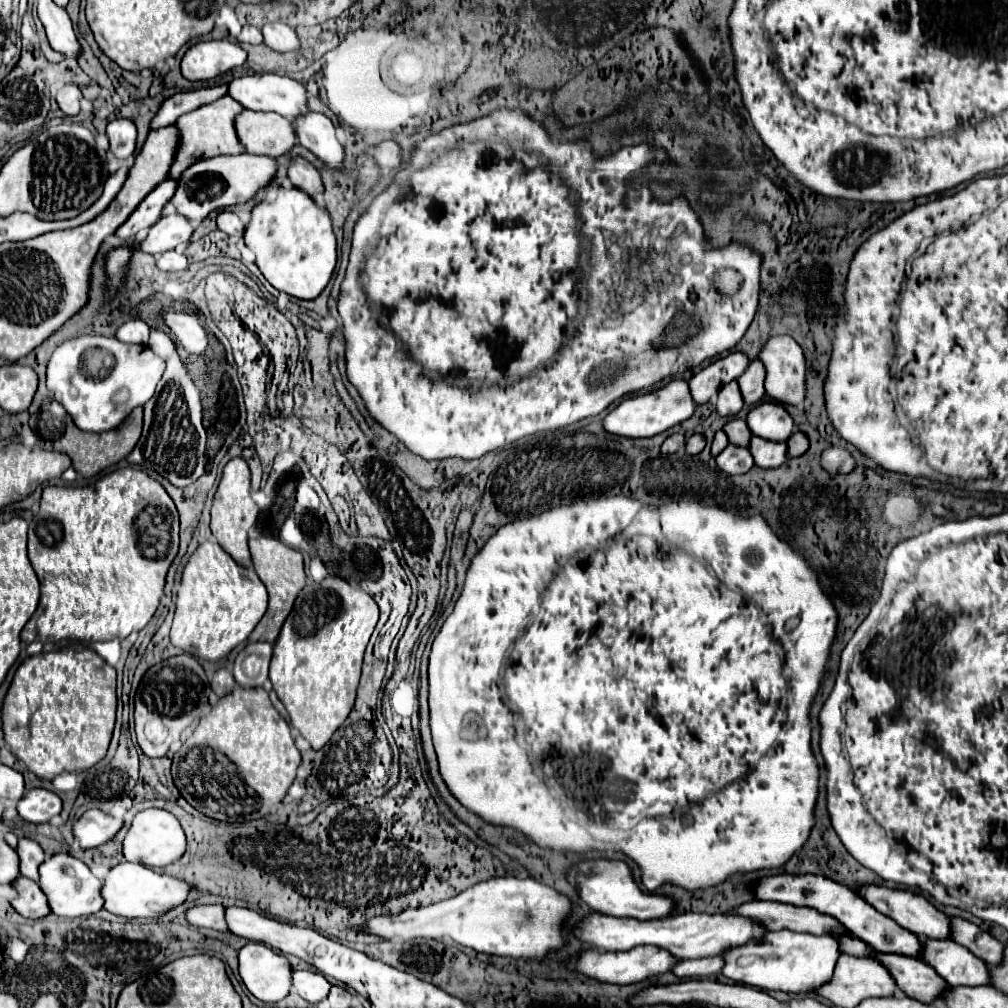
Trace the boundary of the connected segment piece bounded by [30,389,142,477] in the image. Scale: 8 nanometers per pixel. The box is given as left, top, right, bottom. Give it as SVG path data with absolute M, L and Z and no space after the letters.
M42 389L42 391L38 391L36 401L32 403L30 421L34 421L34 431L38 433L38 445L42 449L54 449L60 453L68 453L74 469L80 475L94 477L100 471L104 471L106 467L116 465L120 459L124 459L134 449L134 445L140 439L140 431L142 431L142 407L136 407L136 411L132 411L132 415L128 415L126 423L122 423L116 431L86 433L86 431L80 431L72 423L72 417L64 411L64 407L54 397L50 397L48 391Z

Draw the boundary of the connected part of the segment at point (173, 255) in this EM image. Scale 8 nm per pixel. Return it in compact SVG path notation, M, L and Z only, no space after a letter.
M166 251L156 261L157 267L165 272L182 271L184 270L184 264L188 264L186 256L175 251Z

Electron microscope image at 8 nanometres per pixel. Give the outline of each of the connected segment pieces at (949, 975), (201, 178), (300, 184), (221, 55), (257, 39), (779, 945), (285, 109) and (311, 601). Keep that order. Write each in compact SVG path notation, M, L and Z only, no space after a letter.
M922 939L924 941L924 951L920 959L934 967L938 975L948 979L952 987L966 985L966 987L980 987L980 985L990 985L988 977L988 965L972 955L972 951L966 951L964 945L944 939Z
M242 153L236 157L202 159L182 173L178 191L172 197L172 203L176 205L180 215L190 219L194 225L198 225L212 211L232 207L232 205L242 205L248 199L254 199L260 189L272 183L272 179L276 177L276 171L278 171L276 159L262 157L262 155L250 155L250 153Z
M298 157L290 163L288 169L288 177L292 181L292 185L300 191L304 191L306 195L310 195L312 199L316 199L318 195L324 193L324 183L322 177L318 173L318 169L314 165L310 165L306 159Z
M228 39L200 41L186 51L182 59L182 75L188 81L206 81L234 67L240 67L244 61L246 51Z
M244 25L242 27L242 33L238 35L238 41L240 43L250 43L250 45L260 45L262 43L262 33L260 33L258 27Z
M788 929L772 931L760 941L750 941L742 947L724 953L726 965L722 973L734 981L764 989L764 991L788 991L788 993L812 993L820 985L830 983L836 961L840 957L840 945L832 937L818 937L810 933L794 933Z
M264 73L264 75L246 75L246 77L238 77L230 83L228 95L232 95L236 101L240 101L246 109L252 111L274 111L282 117L288 119L296 119L304 113L308 113L308 99L306 99L306 87L286 75L278 75L278 73Z
M330 575L320 583L306 585L298 595L292 613L284 621L284 627L274 645L270 681L274 685L278 699L284 703L292 719L292 725L300 731L304 739L310 741L314 749L322 749L330 741L334 731L346 721L348 713L354 707L364 649L376 627L376 621L378 621L376 601L360 589L352 589L342 577L336 575Z

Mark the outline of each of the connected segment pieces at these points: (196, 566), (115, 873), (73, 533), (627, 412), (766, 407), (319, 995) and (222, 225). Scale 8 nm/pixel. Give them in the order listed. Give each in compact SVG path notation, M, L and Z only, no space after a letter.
M206 541L194 551L184 567L170 641L188 655L204 661L218 661L248 639L262 619L266 603L266 587L254 569L240 567L216 541Z
M120 863L112 867L104 877L100 895L104 899L104 909L114 915L120 915L126 919L134 919L134 917L152 919L152 917L160 917L168 909L190 899L190 887L184 881L174 879L170 875L154 873L142 863Z
M128 466L124 469L116 469L106 473L102 479L94 483L94 487L44 487L42 491L42 501L40 501L40 513L36 515L32 529L28 531L28 555L30 563L40 579L42 595L38 609L22 629L22 641L32 643L32 641L42 641L42 643L54 643L60 639L80 639L80 641L110 641L110 639L124 639L132 631L142 631L146 623L152 619L162 591L164 591L164 581L168 567L172 565L174 557L178 553L178 511L166 489L150 476L141 466Z
M672 379L670 383L666 383L664 387L660 387L656 391L620 401L620 405L614 407L608 413L608 417L604 419L604 427L608 433L620 435L620 437L652 437L652 435L658 435L658 433L690 419L694 409L696 409L696 403L690 395L688 381Z
M774 401L760 403L758 407L754 407L748 413L746 421L754 435L772 441L788 441L794 429L794 419L790 417L790 413Z
M294 971L292 985L300 997L310 1003L320 1003L328 997L332 983L320 971Z
M222 211L218 215L218 229L228 233L230 237L242 239L244 237L244 227L246 225L240 221L240 217L236 213L232 213L232 211Z

